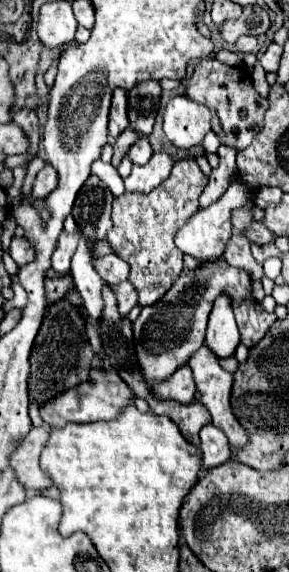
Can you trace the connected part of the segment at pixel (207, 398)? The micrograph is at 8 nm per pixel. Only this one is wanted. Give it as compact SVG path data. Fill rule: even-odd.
M201 347L191 359L189 359L189 367L193 369L193 375L195 375L195 383L197 383L197 389L201 393L201 403L207 407L207 411L211 413L213 417L213 425L219 427L227 437L229 437L229 445L233 449L241 449L249 443L249 435L247 431L243 429L243 425L235 419L233 411L231 411L231 403L229 403L229 397L231 397L231 387L233 387L233 375L227 373L225 369L221 369L217 357L213 357L213 353L209 353L209 349Z

